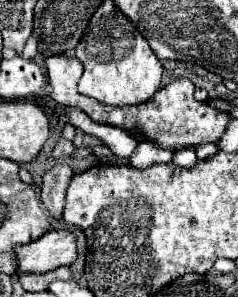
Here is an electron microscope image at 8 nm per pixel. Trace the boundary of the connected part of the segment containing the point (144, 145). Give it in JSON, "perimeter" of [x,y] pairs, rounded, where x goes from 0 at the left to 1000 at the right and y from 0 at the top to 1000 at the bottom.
{"perimeter":[[[605,471],[605,478],[588,478],[588,485],[571,492],[563,519],[546,525],[546,552],[571,559],[571,566],[622,566],[622,559],[672,552],[672,545],[706,552],[706,545],[723,545],[723,525],[731,525],[731,519],[697,512],[689,498],[664,498],[664,492],[630,485],[622,471]]]}

